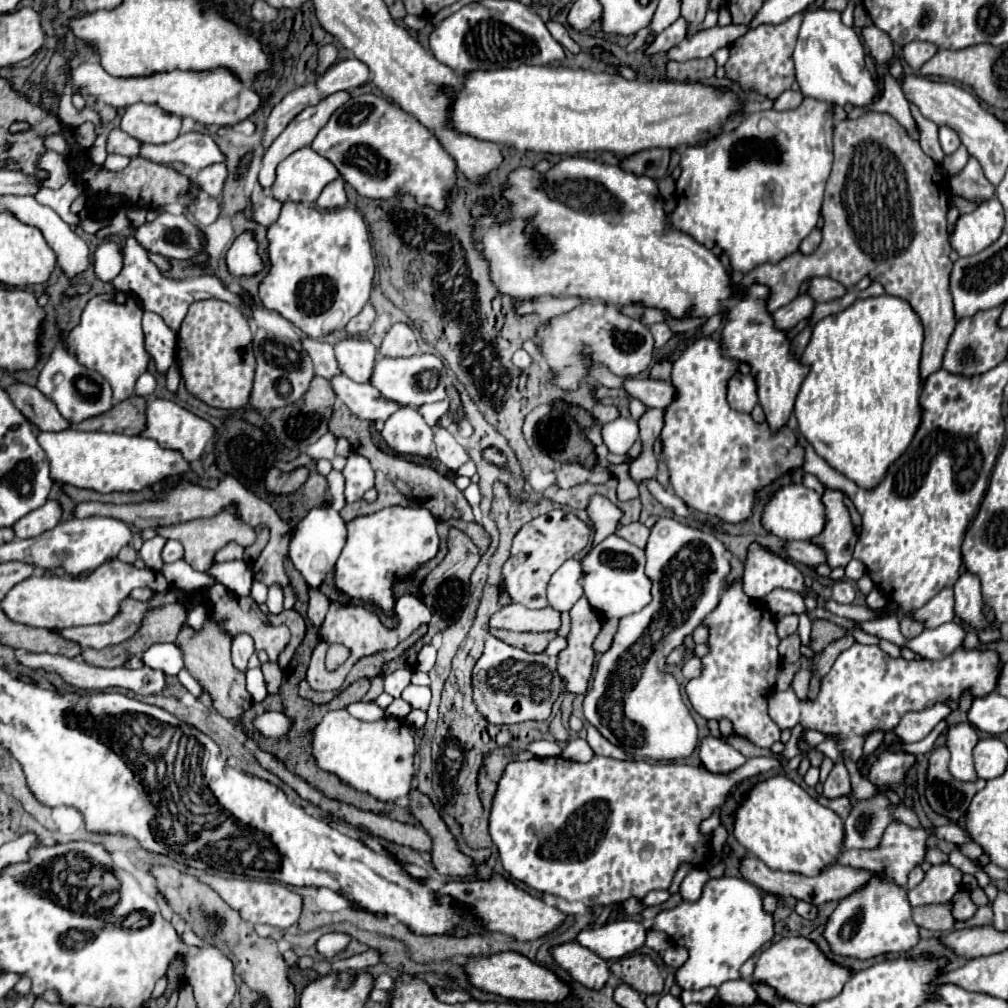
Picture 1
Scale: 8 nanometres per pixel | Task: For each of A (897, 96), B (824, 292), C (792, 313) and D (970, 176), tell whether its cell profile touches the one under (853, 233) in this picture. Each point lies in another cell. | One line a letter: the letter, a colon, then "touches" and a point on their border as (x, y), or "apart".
A: touches (899, 124)
B: touches (830, 278)
C: touches (786, 304)
D: touches (948, 188)

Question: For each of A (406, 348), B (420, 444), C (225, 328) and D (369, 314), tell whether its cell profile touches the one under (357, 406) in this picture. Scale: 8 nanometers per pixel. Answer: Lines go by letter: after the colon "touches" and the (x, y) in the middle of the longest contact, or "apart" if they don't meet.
A: apart
B: touches (393, 413)
C: apart
D: apart

